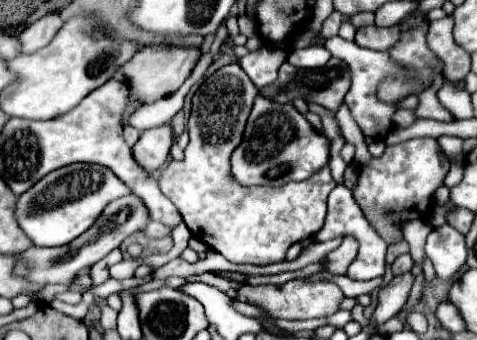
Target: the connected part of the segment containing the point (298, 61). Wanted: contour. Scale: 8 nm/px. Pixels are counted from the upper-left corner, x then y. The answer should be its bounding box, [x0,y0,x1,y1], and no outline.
[288,46,330,68]

